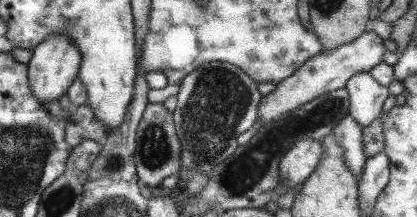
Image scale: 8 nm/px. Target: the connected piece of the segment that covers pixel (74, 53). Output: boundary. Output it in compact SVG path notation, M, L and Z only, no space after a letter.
M62 34L48 36L32 49L32 55L26 64L26 76L31 92L41 102L41 106L65 94L67 88L78 78L80 63L81 52L72 40L64 38Z

